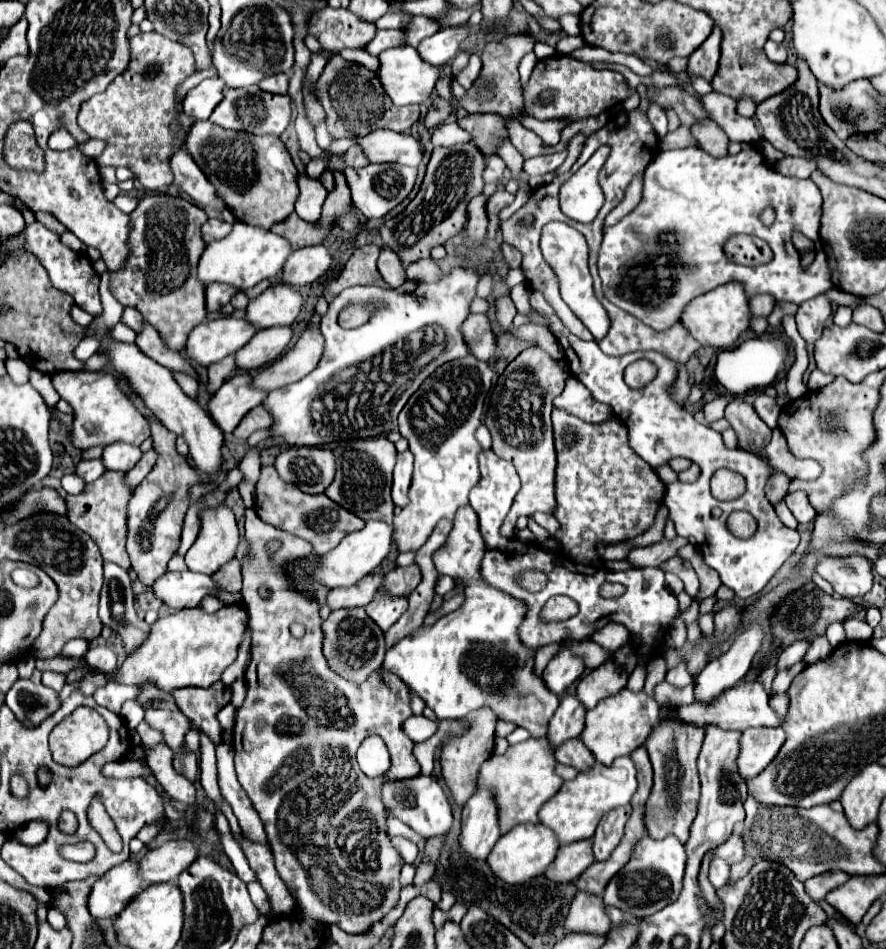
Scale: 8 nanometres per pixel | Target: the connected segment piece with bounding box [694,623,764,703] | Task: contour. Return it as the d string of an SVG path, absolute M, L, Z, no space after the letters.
M750 625L738 635L728 653L710 661L706 669L696 677L694 697L696 703L712 703L724 691L734 687L750 669L754 653L762 647L764 631L760 625Z

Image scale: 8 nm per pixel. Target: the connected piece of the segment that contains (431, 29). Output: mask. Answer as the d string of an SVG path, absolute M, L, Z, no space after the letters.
M414 17L412 23L404 29L406 31L406 43L416 47L424 37L430 37L438 31L440 25L433 19L428 17Z

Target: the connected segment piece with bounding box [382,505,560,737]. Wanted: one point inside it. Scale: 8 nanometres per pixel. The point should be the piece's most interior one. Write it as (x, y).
(471, 658)

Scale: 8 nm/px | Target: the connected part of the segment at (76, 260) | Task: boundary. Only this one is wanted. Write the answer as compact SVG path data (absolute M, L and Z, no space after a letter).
M32 223L24 229L24 247L28 247L28 251L32 251L32 255L38 257L40 265L48 271L50 281L70 293L76 301L76 305L80 305L84 311L88 311L90 315L98 317L102 313L102 303L100 303L100 295L98 295L98 285L100 285L100 277L98 273L92 269L92 261L86 257L84 251L72 251L66 245L60 243L60 237L54 235L52 231L48 231L42 223Z

